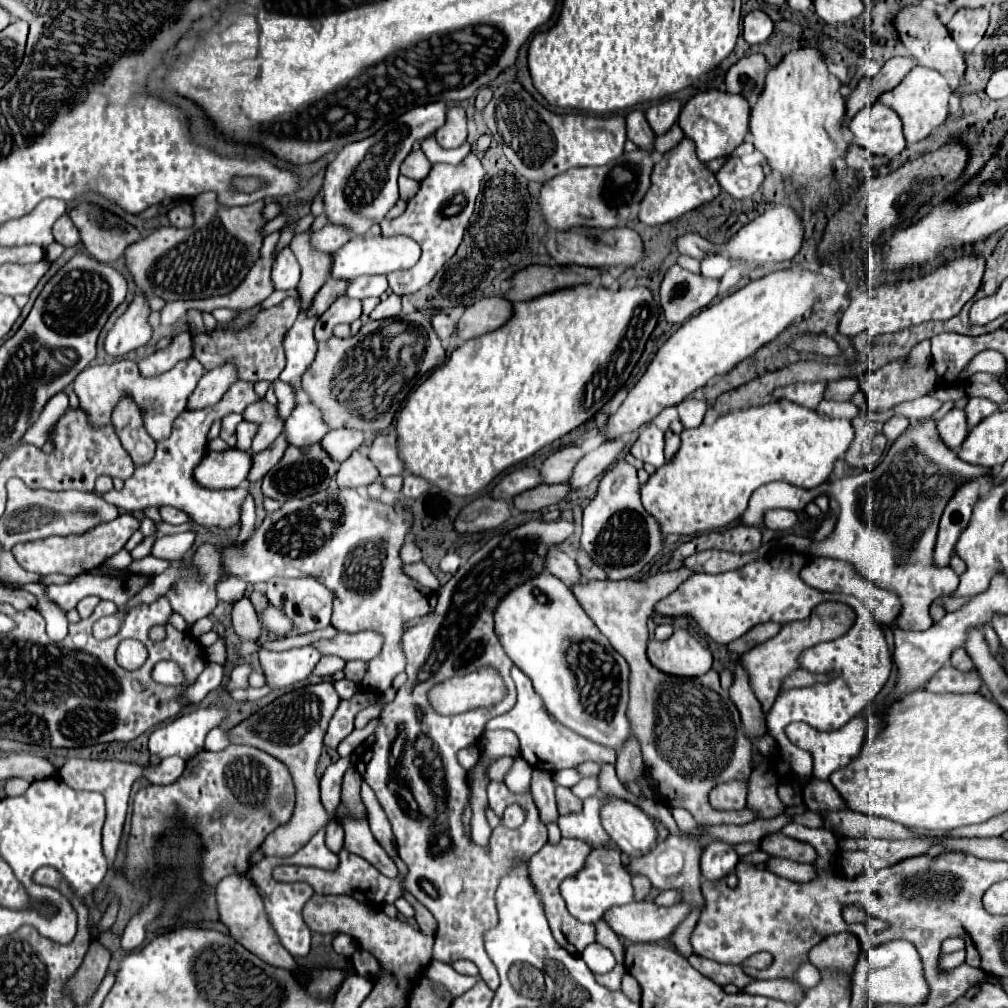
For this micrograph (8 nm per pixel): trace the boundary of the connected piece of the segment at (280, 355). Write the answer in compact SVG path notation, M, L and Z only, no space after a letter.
M293 297L283 299L279 305L259 311L255 319L241 329L217 329L213 335L201 333L193 335L193 357L199 359L205 367L205 371L211 371L227 361L231 361L237 369L237 379L239 381L273 381L279 377L279 373L285 367L285 353L283 353L283 339L291 325L295 323L299 315L299 305L295 305Z

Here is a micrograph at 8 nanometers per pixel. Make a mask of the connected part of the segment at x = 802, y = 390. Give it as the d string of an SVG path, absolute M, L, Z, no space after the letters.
M801 383L801 385L791 385L785 389L775 391L777 399L789 399L797 405L803 405L807 409L815 409L817 413L821 413L821 399L823 399L823 391L825 391L825 383Z

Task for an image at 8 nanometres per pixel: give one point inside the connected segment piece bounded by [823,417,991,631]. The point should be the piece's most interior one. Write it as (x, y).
(892, 512)

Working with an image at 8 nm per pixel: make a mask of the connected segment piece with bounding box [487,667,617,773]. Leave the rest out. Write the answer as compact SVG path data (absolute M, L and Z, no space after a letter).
M513 667L511 677L513 677L513 681L517 685L517 693L519 693L517 703L511 711L507 711L499 717L493 717L487 723L487 729L509 729L509 731L513 731L521 741L521 755L527 763L531 763L531 757L533 757L533 767L549 771L549 773L573 767L573 765L583 763L583 761L615 763L615 759L617 759L615 749L605 747L605 745L597 745L597 743L593 743L581 735L575 735L571 729L563 727L555 717L549 715L545 705L543 705L543 699L535 693L531 679L521 669Z

